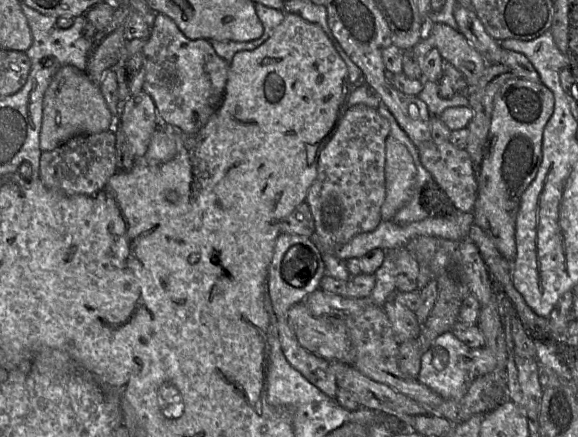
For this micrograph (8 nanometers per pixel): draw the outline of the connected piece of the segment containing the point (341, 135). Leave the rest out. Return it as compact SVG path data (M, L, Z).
M358 104L352 107L349 107L343 118L341 119L336 132L330 139L330 141L327 143L327 145L322 149L319 155L318 160L318 167L317 167L317 177L314 183L311 185L305 203L309 205L313 219L315 224L315 231L314 233L318 236L319 241L321 243L321 255L325 264L326 268L326 274L330 277L334 277L339 280L343 280L348 282L351 278L351 275L346 268L345 262L338 259L334 252L337 250L340 246L346 244L349 242L354 236L366 233L369 231L374 230L379 223L382 221L381 219L381 207L385 199L385 161L386 161L386 139L390 135L390 123L386 118L380 115L380 113L377 111L377 109L368 107L363 104Z

